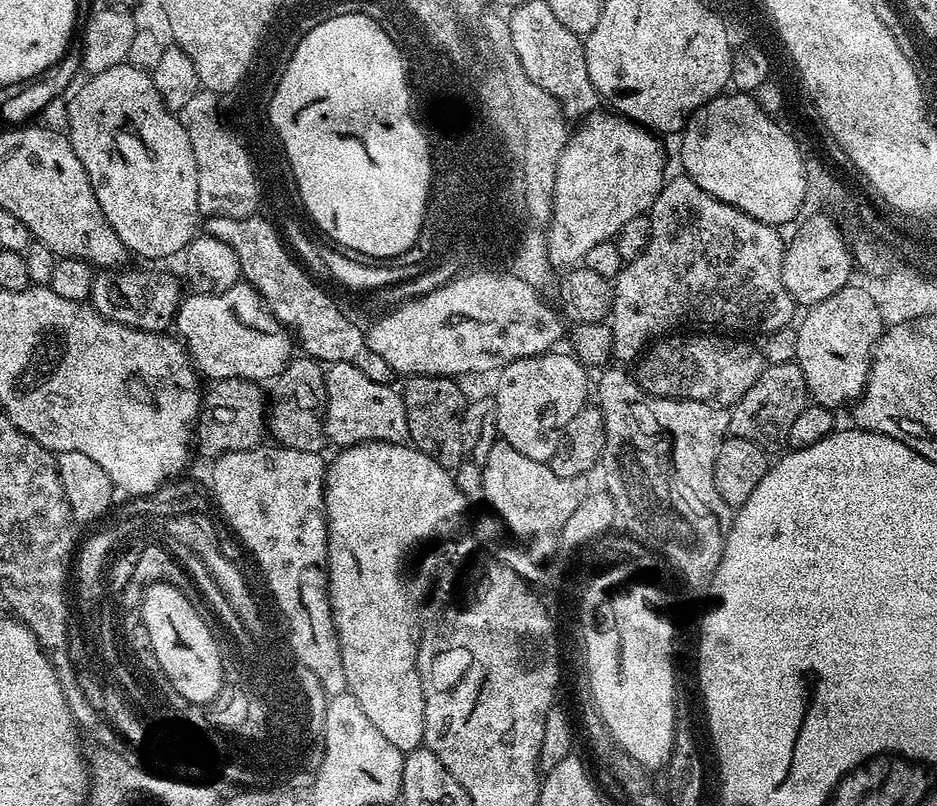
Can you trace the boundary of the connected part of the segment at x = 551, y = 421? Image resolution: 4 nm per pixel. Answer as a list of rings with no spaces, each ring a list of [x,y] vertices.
[[[560,351],[511,360],[499,369],[497,375],[500,376],[494,391],[497,430],[506,443],[526,454],[526,458],[551,461],[570,418],[574,418],[574,414],[578,414],[578,410],[582,410],[589,399],[585,366],[576,356]]]

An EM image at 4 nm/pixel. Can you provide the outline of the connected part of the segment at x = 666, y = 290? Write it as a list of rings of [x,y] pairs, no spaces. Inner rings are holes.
[[[679,175],[674,177],[673,180],[672,177],[665,179],[658,198],[646,213],[650,222],[650,242],[646,242],[646,250],[642,250],[642,254],[638,254],[638,258],[634,258],[625,263],[624,267],[620,269],[619,274],[616,275],[612,286],[612,314],[610,317],[612,352],[616,356],[620,355],[624,360],[630,359],[635,354],[636,348],[642,348],[641,350],[647,349],[650,342],[676,330],[671,330],[671,328],[676,328],[679,324],[709,324],[712,327],[709,329],[712,330],[733,328],[736,331],[733,333],[736,334],[744,334],[740,332],[757,332],[757,334],[763,334],[773,332],[779,328],[789,327],[798,312],[796,301],[792,299],[792,295],[786,290],[786,286],[782,282],[782,262],[784,261],[784,250],[786,247],[785,237],[783,235],[780,237],[776,233],[779,231],[773,225],[762,222],[758,218],[754,218],[750,214],[746,214],[742,210],[738,210],[734,206],[730,206],[710,194],[706,194],[706,190],[702,190],[702,186],[695,184],[688,175]]]

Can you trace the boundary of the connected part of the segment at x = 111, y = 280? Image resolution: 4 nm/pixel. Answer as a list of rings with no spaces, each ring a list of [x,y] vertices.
[[[127,268],[96,272],[90,297],[92,309],[110,322],[118,322],[122,326],[147,332],[168,332],[173,327],[177,310],[180,309],[181,281],[176,281],[168,272],[151,272],[148,268]]]

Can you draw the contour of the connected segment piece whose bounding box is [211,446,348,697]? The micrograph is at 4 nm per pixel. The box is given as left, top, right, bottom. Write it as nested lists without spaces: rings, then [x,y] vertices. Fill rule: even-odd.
[[[257,446],[255,448],[247,448],[246,450],[238,450],[237,452],[223,452],[222,455],[215,457],[211,461],[212,464],[212,483],[211,487],[220,492],[221,503],[224,511],[231,516],[232,523],[239,529],[240,535],[244,536],[251,548],[256,552],[256,556],[260,557],[260,563],[264,564],[264,568],[271,577],[272,588],[276,590],[276,596],[279,597],[280,604],[283,604],[284,612],[287,612],[288,619],[292,620],[292,639],[296,645],[296,650],[301,658],[306,658],[306,663],[316,676],[319,676],[322,682],[322,690],[324,695],[337,696],[348,691],[348,683],[346,682],[346,670],[342,670],[342,654],[338,646],[338,638],[336,637],[336,627],[332,621],[332,611],[328,605],[328,578],[326,575],[325,565],[328,563],[328,521],[324,518],[324,473],[326,471],[325,461],[320,461],[321,457],[314,452],[303,452],[297,448],[285,448],[283,446],[272,446],[276,448],[264,448],[265,446]]]

